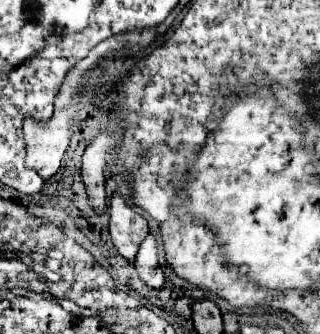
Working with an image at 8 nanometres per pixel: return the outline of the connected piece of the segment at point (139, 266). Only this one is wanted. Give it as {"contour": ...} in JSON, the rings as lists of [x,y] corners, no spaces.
{"contour":[[[148,234],[144,238],[144,242],[138,248],[138,256],[134,262],[140,280],[156,290],[164,288],[164,272],[162,266],[158,262],[158,248],[156,248],[156,240],[152,234]]]}

